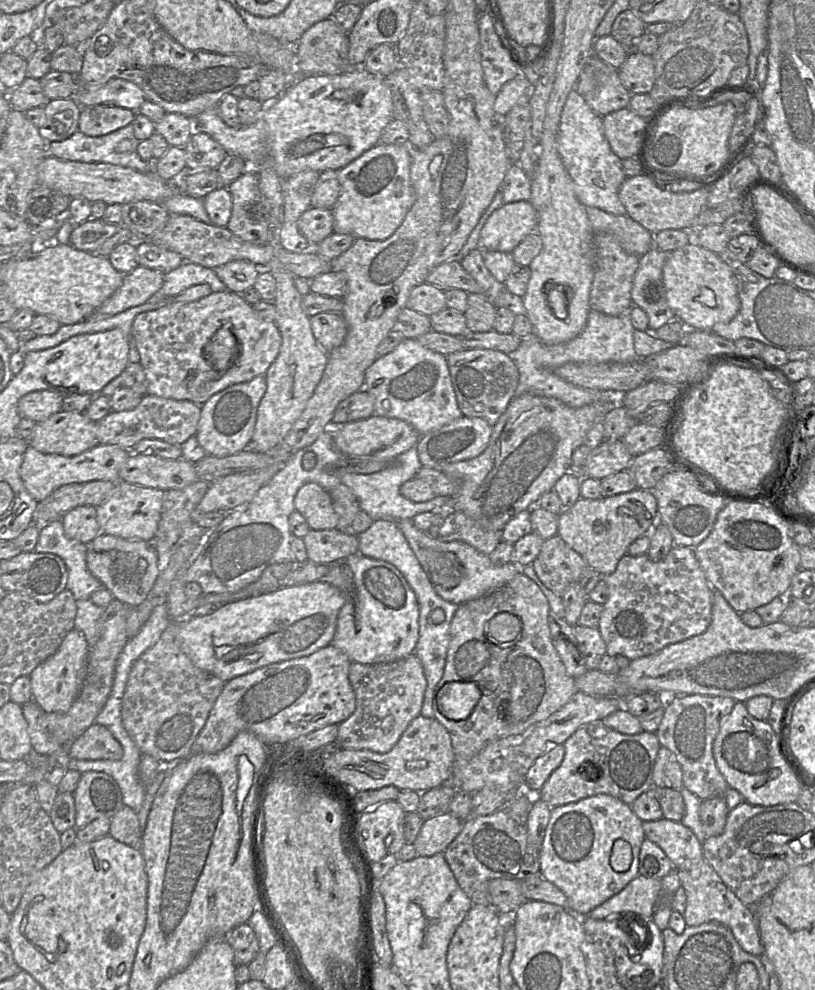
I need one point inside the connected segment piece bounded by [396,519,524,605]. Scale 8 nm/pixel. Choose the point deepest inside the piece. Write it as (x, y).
(459, 573)

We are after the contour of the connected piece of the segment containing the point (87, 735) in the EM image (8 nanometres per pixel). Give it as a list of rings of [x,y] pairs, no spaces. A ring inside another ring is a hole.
[[[95,723],[67,749],[69,757],[76,760],[120,760],[123,757],[123,748],[111,732]]]

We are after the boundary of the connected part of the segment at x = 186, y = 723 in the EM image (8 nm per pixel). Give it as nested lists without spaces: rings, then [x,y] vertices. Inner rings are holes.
[[[171,621],[159,640],[132,665],[122,701],[125,730],[139,751],[163,764],[191,755],[191,747],[226,682],[196,667],[180,645],[182,621]]]

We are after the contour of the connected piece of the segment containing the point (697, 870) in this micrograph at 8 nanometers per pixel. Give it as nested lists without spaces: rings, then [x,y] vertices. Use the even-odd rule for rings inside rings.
[[[701,860],[690,869],[678,871],[681,886],[686,893],[686,908],[683,916],[687,926],[698,926],[711,921],[722,924],[731,930],[744,951],[762,957],[764,950],[755,913],[724,884],[709,863]]]

